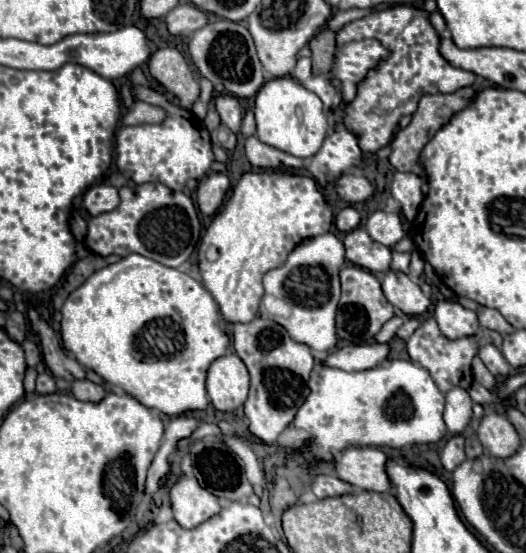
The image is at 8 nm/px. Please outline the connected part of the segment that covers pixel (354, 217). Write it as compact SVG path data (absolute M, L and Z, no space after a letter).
M344 208L336 214L336 220L334 220L334 226L340 230L340 232L350 232L354 230L356 226L360 224L360 214L354 210L354 208Z

